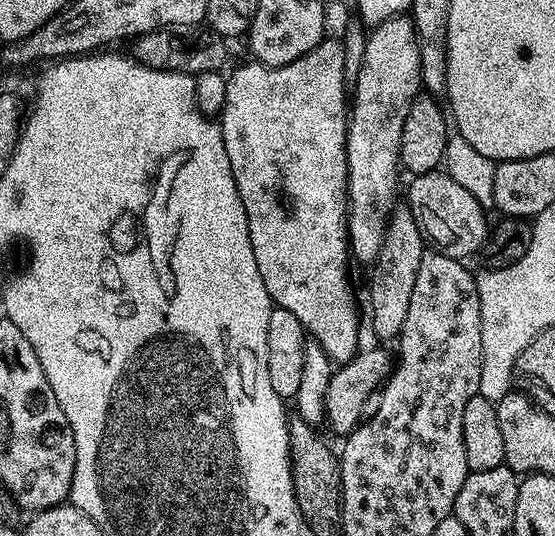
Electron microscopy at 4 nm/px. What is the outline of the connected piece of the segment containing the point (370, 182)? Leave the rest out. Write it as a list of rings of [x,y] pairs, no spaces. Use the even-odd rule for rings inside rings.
[[[397,16],[379,22],[371,27],[367,35],[366,52],[362,56],[362,68],[354,80],[356,91],[350,94],[350,117],[348,120],[348,139],[346,156],[348,157],[348,244],[350,254],[365,264],[376,261],[386,236],[388,217],[398,205],[396,185],[400,182],[400,145],[402,144],[402,124],[406,124],[406,112],[410,104],[421,93],[420,57],[418,56],[418,36],[411,17]]]

